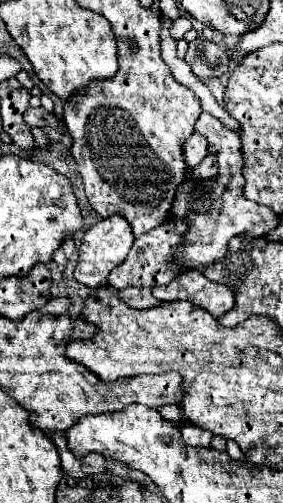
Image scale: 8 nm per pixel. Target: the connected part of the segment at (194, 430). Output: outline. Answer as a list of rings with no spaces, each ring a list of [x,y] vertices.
[[[183,425],[181,427],[181,437],[191,447],[209,447],[213,435],[209,435],[209,431],[205,431],[197,425]]]

